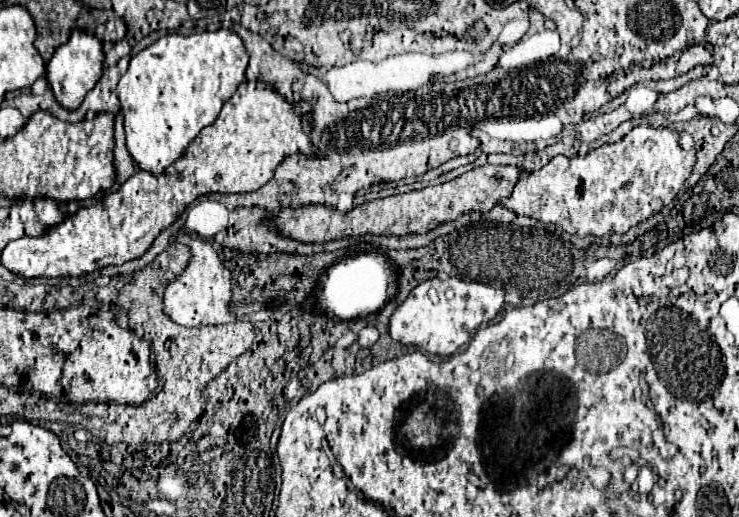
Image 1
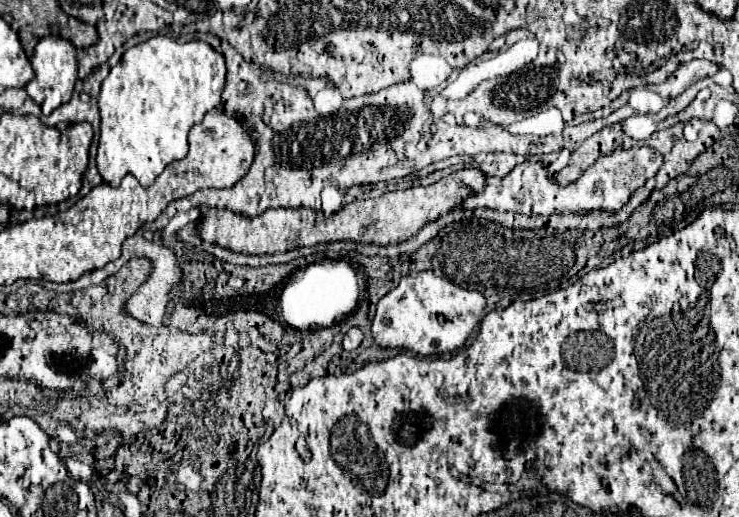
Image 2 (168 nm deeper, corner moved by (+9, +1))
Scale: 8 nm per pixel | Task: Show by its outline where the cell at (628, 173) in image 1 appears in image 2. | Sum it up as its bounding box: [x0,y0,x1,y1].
[461,147,661,215]

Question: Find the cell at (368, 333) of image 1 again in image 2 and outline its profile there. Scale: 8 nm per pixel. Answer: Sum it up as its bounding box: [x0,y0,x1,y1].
[343,327,363,351]

